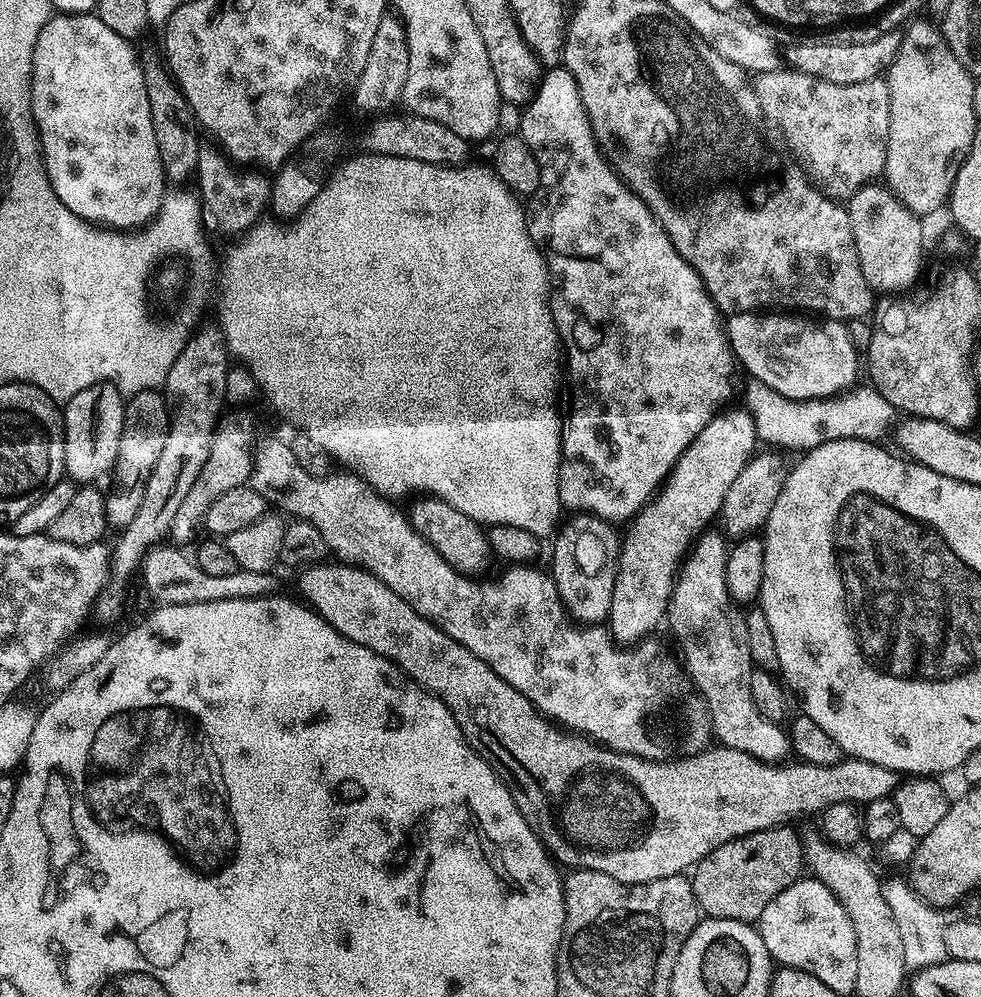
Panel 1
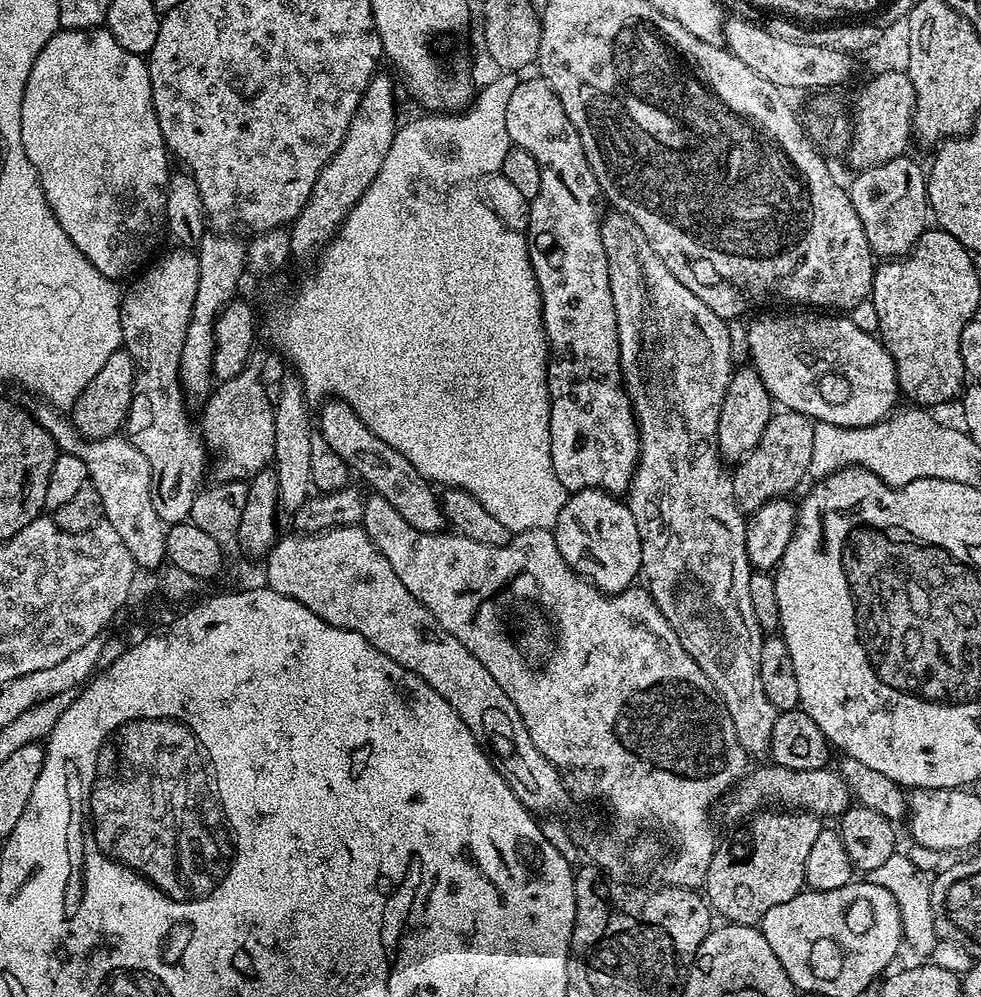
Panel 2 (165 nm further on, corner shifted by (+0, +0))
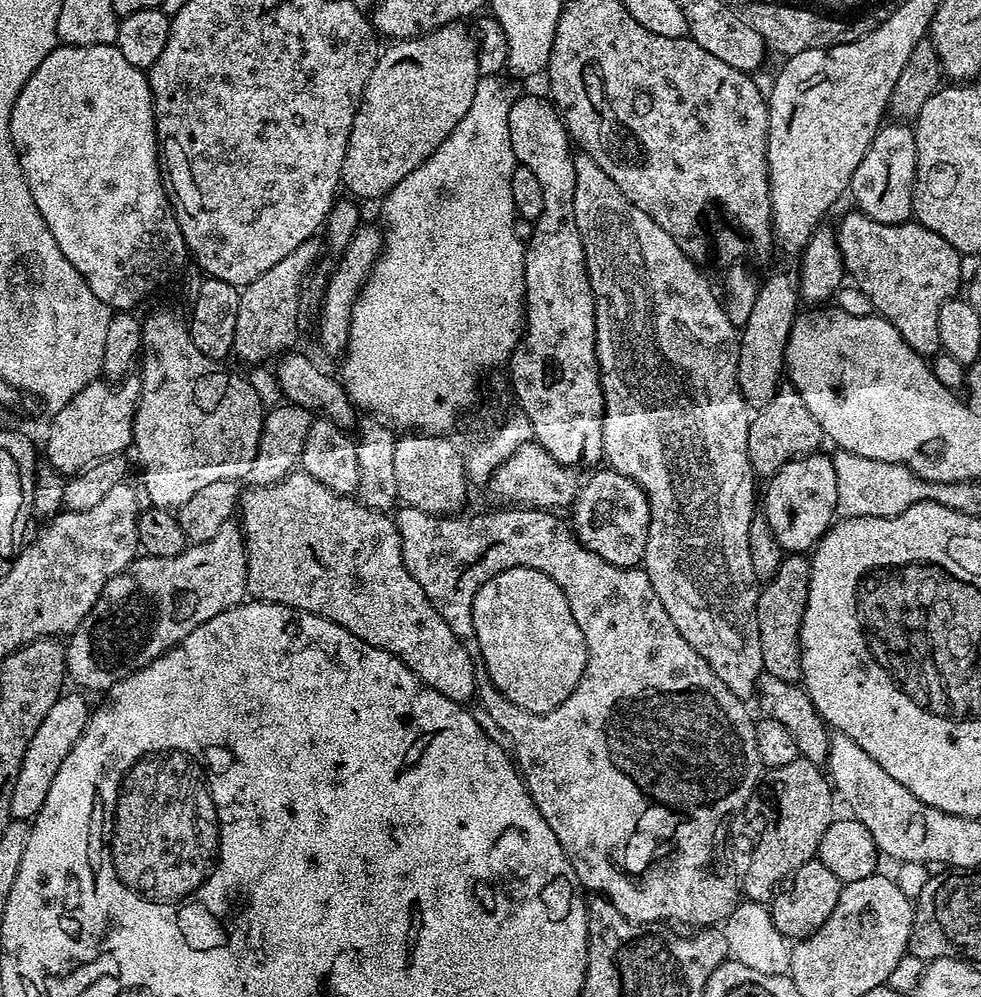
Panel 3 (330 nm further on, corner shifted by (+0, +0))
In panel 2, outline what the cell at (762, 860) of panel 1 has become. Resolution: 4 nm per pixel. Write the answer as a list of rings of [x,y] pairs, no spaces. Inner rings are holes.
[[[762,810],[754,817],[750,846],[746,852],[736,850],[730,840],[721,839],[710,858],[710,870],[704,879],[703,891],[715,915],[729,924],[759,925],[766,910],[790,902],[805,891],[806,858],[818,839],[821,817],[799,810]]]

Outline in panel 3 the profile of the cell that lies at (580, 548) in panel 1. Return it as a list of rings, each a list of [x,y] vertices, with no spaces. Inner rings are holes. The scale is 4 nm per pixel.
[[[607,466],[596,471],[600,470],[581,483],[576,499],[570,505],[572,533],[586,550],[598,554],[598,558],[606,558],[606,562],[619,568],[635,568],[643,561],[646,550],[650,526],[648,499],[630,478]]]

